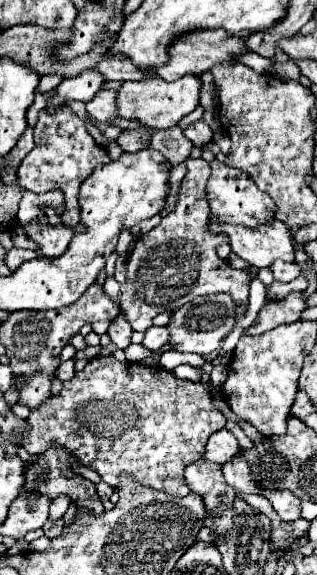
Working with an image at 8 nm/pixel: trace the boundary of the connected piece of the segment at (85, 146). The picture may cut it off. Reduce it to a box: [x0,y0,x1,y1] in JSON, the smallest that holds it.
[18,106,110,228]

